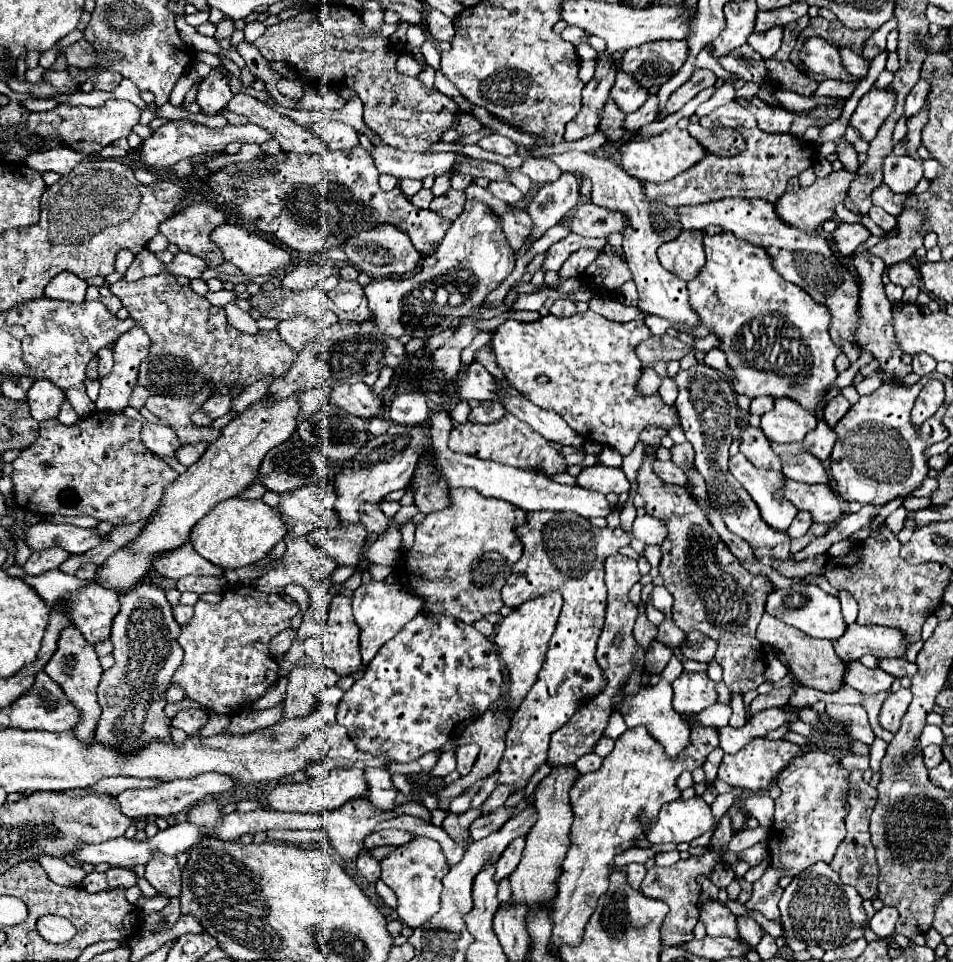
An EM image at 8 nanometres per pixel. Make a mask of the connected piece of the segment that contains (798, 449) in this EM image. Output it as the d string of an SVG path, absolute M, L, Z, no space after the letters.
M771 444L773 450L783 460L783 474L791 480L803 484L831 484L829 476L825 474L825 466L811 456L803 444Z

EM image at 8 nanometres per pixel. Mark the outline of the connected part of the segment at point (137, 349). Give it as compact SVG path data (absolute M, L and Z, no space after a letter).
M137 326L119 336L113 346L115 366L109 376L101 378L99 398L95 402L97 410L123 412L123 408L127 408L131 390L137 384L139 364L147 356L149 344L149 336Z

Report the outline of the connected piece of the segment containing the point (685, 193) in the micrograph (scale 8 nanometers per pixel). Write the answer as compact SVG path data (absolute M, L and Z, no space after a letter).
M731 100L723 108L713 110L709 116L703 116L701 126L737 128L747 140L745 152L733 158L717 158L713 154L707 154L699 164L695 164L693 168L689 168L687 172L683 172L681 176L675 176L673 180L665 184L641 182L643 190L647 192L647 200L655 200L655 204L667 204L667 206L703 204L703 202L721 200L729 196L763 198L763 200L775 202L781 198L781 194L785 194L787 180L801 174L805 168L813 166L813 160L815 160L815 148L811 144L805 144L801 138L795 138L789 132L783 134L763 132L755 116L739 100Z

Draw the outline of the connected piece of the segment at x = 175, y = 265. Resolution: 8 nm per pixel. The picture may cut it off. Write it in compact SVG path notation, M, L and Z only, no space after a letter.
M179 252L173 262L167 264L167 270L175 276L187 276L187 278L199 278L207 270L207 262L199 256L191 256L187 252Z

